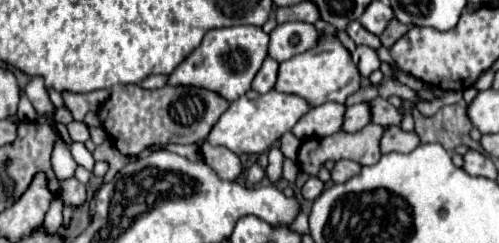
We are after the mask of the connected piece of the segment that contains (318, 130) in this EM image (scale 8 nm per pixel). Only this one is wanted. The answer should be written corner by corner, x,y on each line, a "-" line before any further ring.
326,102
322,106
316,106
298,120
298,124
292,128
292,134
298,136
300,140
312,136
320,136
320,138
332,136
342,130
344,112
346,106
338,102

